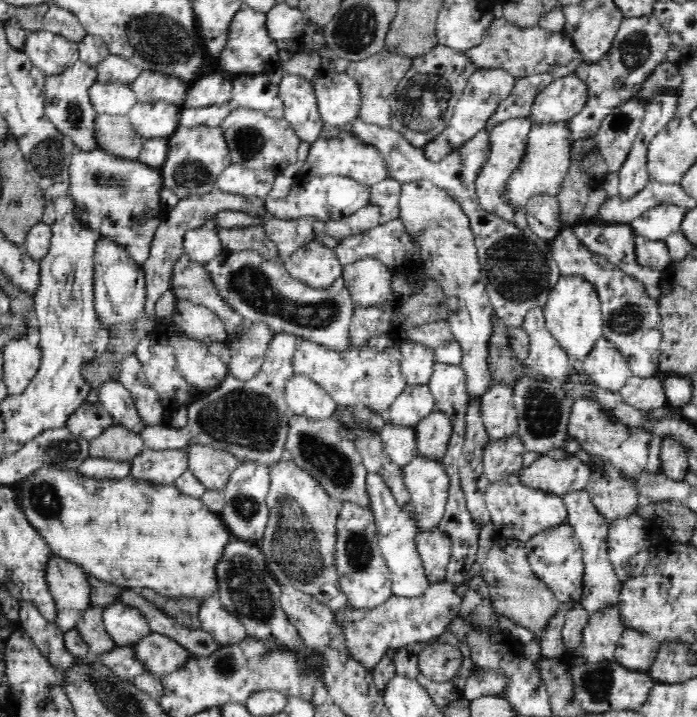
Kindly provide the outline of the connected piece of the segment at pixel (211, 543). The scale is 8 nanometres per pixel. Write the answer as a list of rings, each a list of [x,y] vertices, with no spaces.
[[[44,467],[39,473],[29,476],[27,479],[24,478],[22,481],[14,482],[12,486],[19,491],[19,499],[21,500],[23,511],[28,516],[33,527],[44,536],[52,554],[66,560],[71,560],[79,567],[82,567],[85,573],[95,576],[98,580],[107,582],[108,584],[116,585],[119,588],[138,589],[143,592],[152,589],[159,591],[161,595],[175,599],[198,599],[200,602],[205,602],[207,598],[219,598],[219,592],[221,591],[219,585],[220,576],[216,572],[216,566],[221,564],[221,560],[225,558],[226,550],[236,537],[225,526],[225,521],[221,518],[220,514],[212,512],[201,499],[180,492],[174,484],[153,485],[152,483],[132,479],[130,475],[122,480],[87,479],[82,475],[78,475],[78,471],[75,469],[60,471]]]

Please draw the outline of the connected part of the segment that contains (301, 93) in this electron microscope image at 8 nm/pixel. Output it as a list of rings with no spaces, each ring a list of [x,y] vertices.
[[[285,73],[279,83],[278,94],[284,103],[285,119],[297,129],[298,136],[310,143],[318,139],[323,124],[310,80]]]

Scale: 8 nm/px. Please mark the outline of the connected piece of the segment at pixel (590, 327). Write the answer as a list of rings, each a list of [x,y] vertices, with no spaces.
[[[560,279],[543,305],[546,329],[564,350],[570,362],[584,362],[596,344],[604,337],[601,303],[595,289],[580,279]]]

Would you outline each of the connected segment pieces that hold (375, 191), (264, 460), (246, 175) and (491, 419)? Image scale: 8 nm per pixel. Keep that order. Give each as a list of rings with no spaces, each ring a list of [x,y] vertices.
[[[386,178],[369,187],[369,204],[378,207],[379,224],[400,219],[399,194],[400,185],[394,178]]]
[[[278,333],[278,338],[272,340],[272,344],[265,352],[265,361],[260,370],[250,380],[240,380],[232,374],[227,374],[222,382],[212,390],[206,398],[192,400],[187,404],[187,425],[180,430],[166,425],[146,426],[140,428],[138,434],[146,447],[154,450],[180,449],[190,444],[204,445],[219,451],[229,452],[239,461],[254,460],[263,465],[269,465],[271,461],[285,457],[285,444],[290,430],[290,417],[286,400],[285,388],[287,381],[292,378],[293,372],[290,366],[290,350],[294,348],[298,337]]]
[[[231,164],[220,175],[218,186],[223,191],[238,196],[264,199],[272,190],[278,174],[280,171],[276,169],[256,171],[242,165]]]
[[[491,385],[488,394],[482,396],[478,404],[490,440],[502,440],[516,435],[519,420],[510,387]]]

